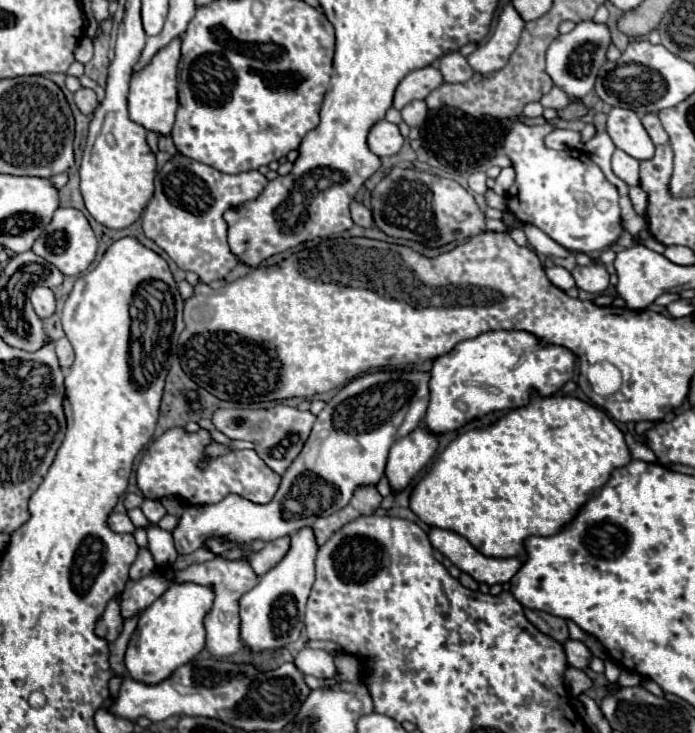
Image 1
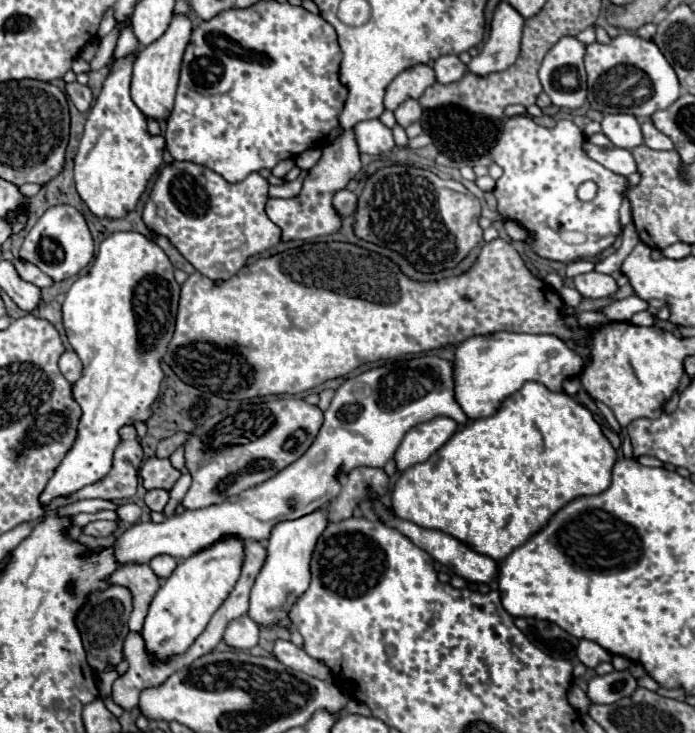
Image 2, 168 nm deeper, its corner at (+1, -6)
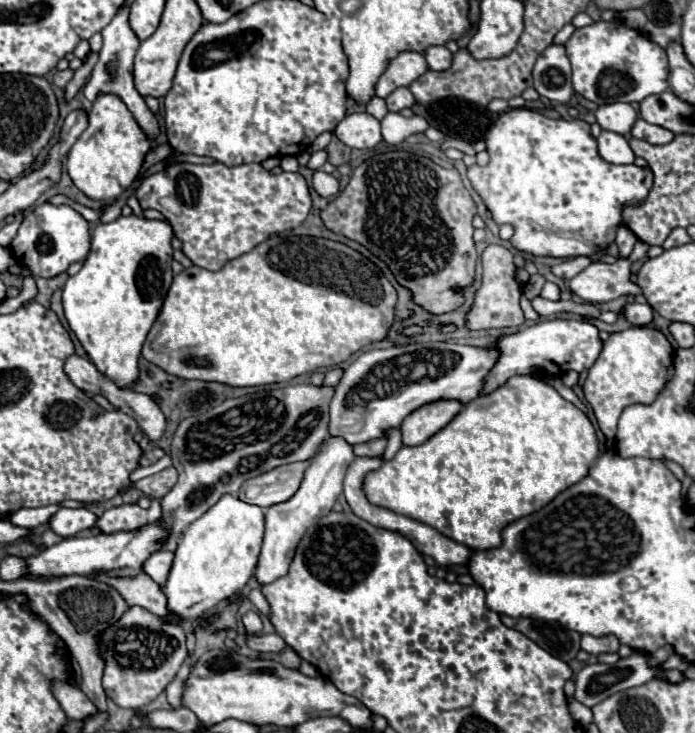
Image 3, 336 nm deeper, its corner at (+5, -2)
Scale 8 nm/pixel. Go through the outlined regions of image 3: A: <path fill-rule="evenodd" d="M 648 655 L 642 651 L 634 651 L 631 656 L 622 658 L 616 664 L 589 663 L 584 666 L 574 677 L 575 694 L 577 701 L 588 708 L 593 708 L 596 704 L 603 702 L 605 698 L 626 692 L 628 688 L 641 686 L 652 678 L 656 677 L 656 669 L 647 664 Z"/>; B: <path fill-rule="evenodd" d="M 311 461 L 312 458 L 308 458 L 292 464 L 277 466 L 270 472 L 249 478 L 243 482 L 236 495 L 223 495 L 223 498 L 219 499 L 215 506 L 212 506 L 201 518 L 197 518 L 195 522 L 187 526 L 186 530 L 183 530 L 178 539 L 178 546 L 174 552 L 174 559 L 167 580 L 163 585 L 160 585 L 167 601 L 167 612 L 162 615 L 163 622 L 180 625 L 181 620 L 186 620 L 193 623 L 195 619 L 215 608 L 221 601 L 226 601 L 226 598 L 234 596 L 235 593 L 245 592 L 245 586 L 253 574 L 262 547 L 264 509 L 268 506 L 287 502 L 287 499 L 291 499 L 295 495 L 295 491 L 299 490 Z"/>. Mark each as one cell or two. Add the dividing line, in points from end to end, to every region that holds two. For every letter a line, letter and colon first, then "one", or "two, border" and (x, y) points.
A: one
B: two, border (235, 495), (243, 501), (264, 508)

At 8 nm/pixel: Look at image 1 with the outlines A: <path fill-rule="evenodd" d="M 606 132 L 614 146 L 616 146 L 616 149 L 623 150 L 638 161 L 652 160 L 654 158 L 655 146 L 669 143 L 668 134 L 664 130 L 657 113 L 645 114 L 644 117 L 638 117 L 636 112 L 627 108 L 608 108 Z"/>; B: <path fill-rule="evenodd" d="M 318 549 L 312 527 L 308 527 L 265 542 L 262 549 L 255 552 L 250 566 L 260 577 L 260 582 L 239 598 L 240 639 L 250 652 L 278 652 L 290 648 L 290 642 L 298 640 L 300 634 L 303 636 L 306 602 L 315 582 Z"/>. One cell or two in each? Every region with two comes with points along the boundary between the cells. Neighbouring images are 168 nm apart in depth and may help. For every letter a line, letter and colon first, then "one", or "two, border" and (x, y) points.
A: two, border (641, 117), (641, 124), (655, 145)
B: two, border (291, 535), (287, 552), (260, 577)

